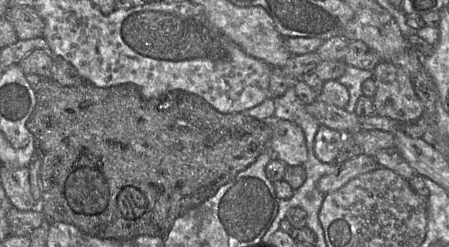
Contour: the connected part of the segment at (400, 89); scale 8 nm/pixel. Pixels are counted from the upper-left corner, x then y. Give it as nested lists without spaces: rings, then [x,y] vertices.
[[[381,60],[373,71],[375,114],[404,123],[423,115],[423,104],[410,76],[391,61]]]

